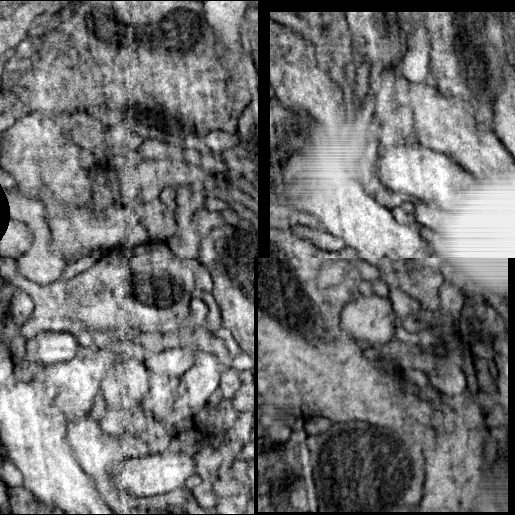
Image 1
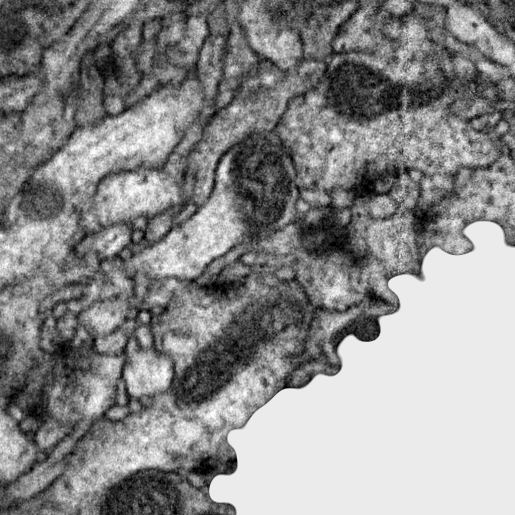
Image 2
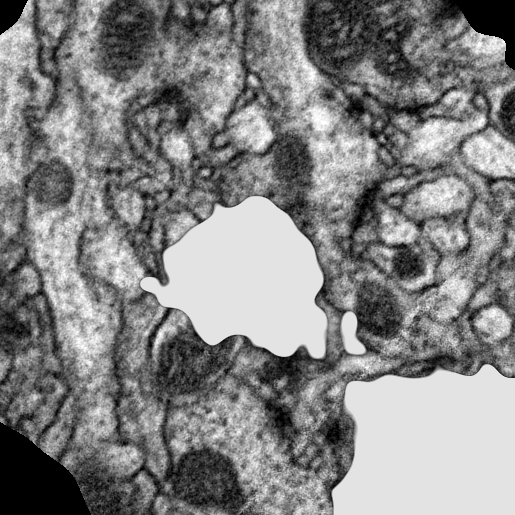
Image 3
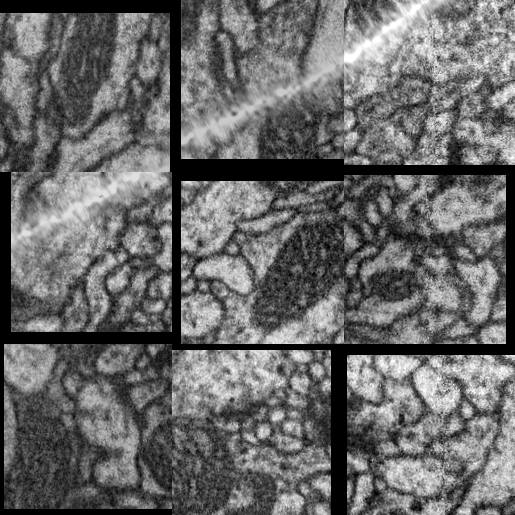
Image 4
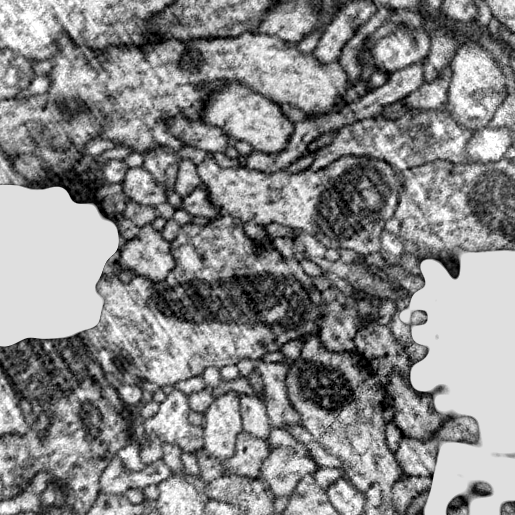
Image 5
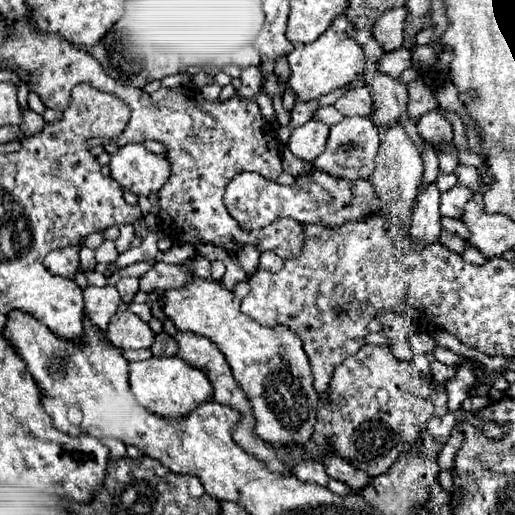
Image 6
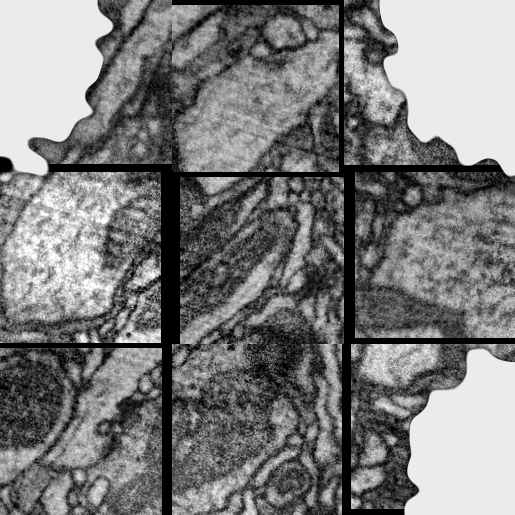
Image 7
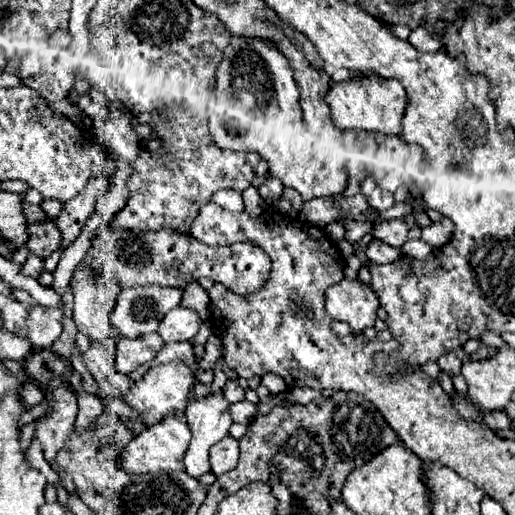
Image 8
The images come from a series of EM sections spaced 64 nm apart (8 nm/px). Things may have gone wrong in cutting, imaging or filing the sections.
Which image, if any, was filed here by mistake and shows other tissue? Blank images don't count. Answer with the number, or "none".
7

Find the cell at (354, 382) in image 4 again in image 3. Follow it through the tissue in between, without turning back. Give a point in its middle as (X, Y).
(449, 194)

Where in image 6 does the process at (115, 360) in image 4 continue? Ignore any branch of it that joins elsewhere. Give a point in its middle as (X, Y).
(31, 122)

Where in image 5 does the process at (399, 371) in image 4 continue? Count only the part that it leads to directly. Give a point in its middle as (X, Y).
(255, 421)

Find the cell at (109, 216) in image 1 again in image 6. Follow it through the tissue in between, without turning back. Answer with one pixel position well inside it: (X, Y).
(452, 201)

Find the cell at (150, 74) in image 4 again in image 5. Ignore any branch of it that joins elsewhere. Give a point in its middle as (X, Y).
(353, 13)

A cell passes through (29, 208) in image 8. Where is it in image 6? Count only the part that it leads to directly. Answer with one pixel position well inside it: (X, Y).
(455, 225)

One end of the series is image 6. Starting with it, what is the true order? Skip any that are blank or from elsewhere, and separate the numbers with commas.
6, 8, 3, 2, 5, 1, 4

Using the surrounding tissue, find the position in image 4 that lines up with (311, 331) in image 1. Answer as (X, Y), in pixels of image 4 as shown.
(255, 330)

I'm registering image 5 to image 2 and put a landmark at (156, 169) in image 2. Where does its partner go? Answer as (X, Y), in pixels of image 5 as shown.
(294, 118)

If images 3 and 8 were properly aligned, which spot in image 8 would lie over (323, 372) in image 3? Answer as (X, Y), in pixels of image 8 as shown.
(132, 173)

